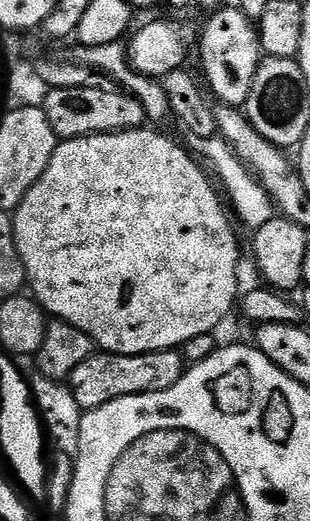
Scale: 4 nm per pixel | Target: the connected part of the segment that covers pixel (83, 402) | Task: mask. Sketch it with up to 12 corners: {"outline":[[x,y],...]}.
{"outline":[[179,350],[94,353],[70,386],[81,412],[162,393],[184,376]]}

